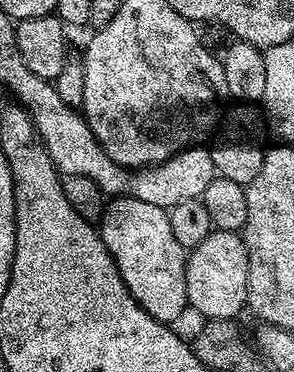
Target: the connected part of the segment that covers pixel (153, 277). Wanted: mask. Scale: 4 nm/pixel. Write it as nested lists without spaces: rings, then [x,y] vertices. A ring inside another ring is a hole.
[[[131,196],[111,199],[102,210],[100,235],[104,246],[108,246],[112,258],[116,262],[118,272],[122,275],[122,281],[126,283],[138,305],[148,314],[152,314],[154,320],[161,320],[163,324],[173,325],[174,319],[188,308],[186,302],[186,257],[188,252],[187,249],[180,246],[180,242],[176,242],[176,237],[172,235],[169,211],[160,206],[152,206],[149,202],[140,202]]]

